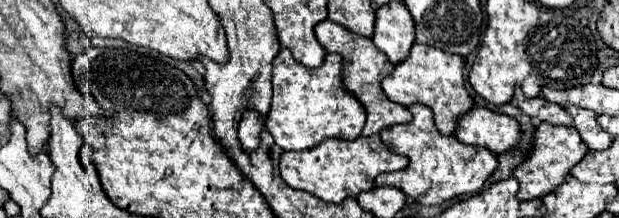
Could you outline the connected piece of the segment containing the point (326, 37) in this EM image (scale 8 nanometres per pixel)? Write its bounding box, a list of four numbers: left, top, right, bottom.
[315,20,413,136]

